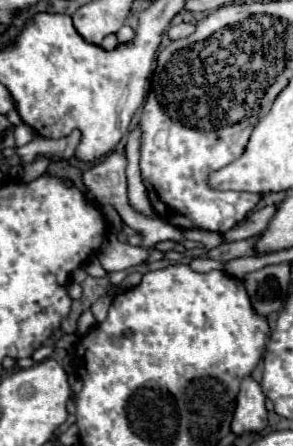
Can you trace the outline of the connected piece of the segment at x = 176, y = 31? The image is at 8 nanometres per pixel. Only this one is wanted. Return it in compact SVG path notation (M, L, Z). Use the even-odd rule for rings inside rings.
M182 22L182 24L178 24L178 26L170 26L170 28L168 28L168 36L170 36L170 40L180 40L180 38L190 36L190 34L194 32L194 28L196 28L196 24L186 24L186 22Z

